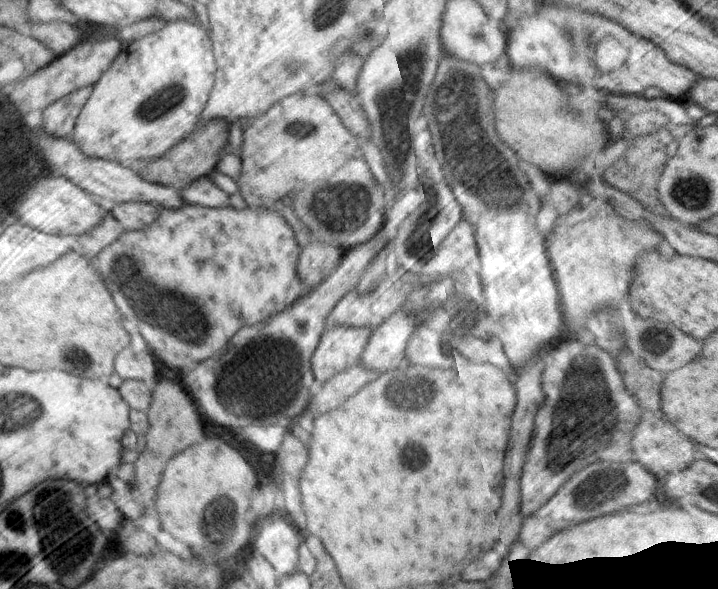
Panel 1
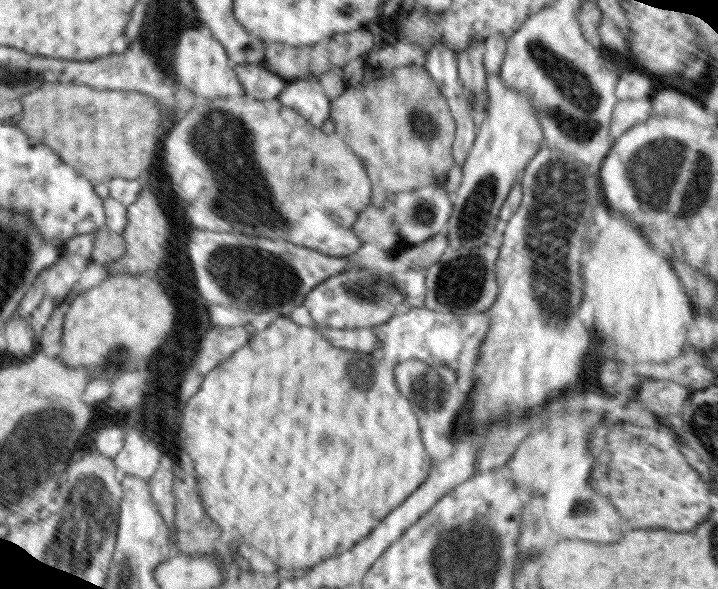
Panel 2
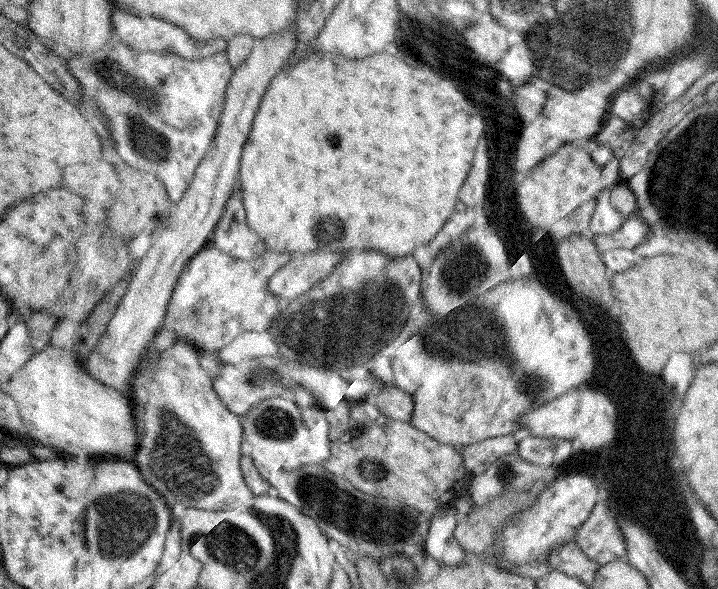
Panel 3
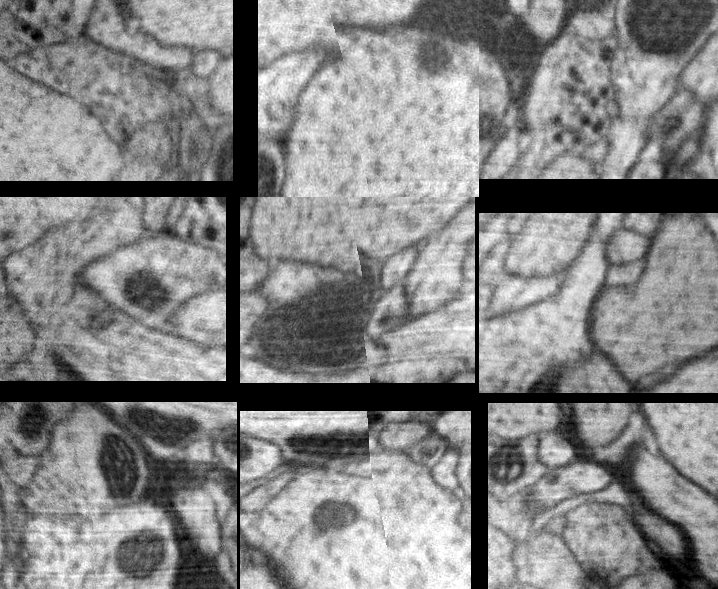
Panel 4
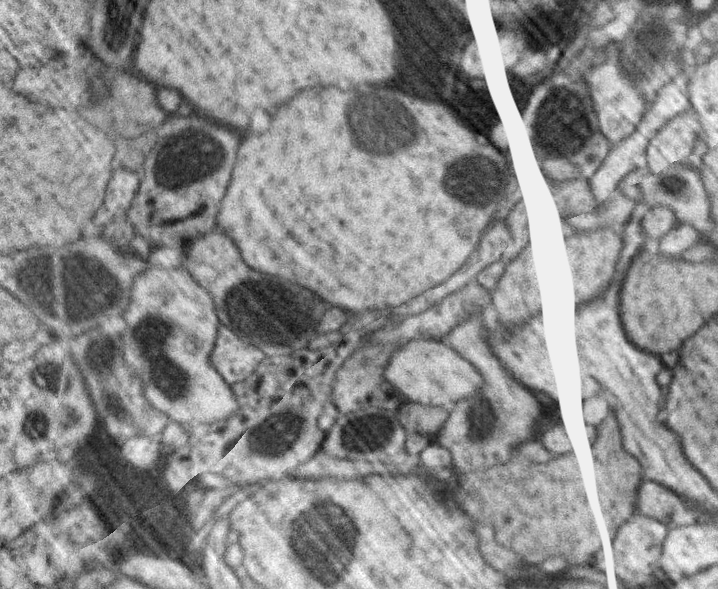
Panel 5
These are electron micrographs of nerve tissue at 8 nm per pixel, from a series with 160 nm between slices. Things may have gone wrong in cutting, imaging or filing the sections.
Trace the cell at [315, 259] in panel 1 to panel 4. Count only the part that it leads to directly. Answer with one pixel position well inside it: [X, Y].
[400, 436]

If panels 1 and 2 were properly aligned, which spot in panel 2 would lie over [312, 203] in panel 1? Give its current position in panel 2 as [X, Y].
[386, 195]

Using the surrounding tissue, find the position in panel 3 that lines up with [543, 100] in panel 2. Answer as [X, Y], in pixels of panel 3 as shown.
[267, 520]

